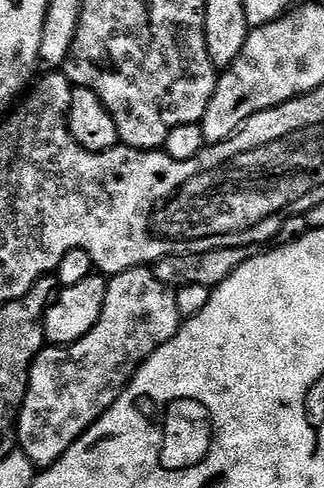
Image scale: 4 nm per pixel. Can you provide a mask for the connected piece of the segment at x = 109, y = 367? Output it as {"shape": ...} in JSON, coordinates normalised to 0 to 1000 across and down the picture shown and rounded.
{"shape":[[[466,545],[389,551],[333,572],[327,617],[315,625],[315,650],[238,703],[148,707],[120,719],[99,754],[86,758],[86,795],[74,826],[62,834],[62,861],[49,865],[49,898],[59,922],[93,936],[114,959],[145,961],[188,941],[364,822],[370,807],[395,795],[395,783],[420,758],[512,699],[556,680],[562,656],[549,641],[543,598],[500,576],[488,576]]]}

